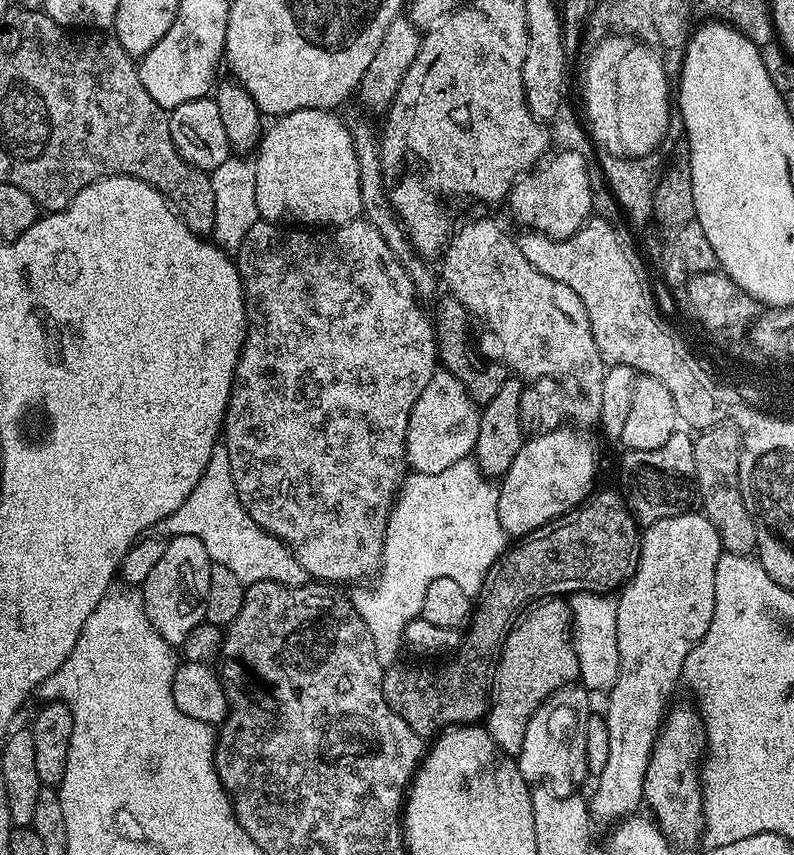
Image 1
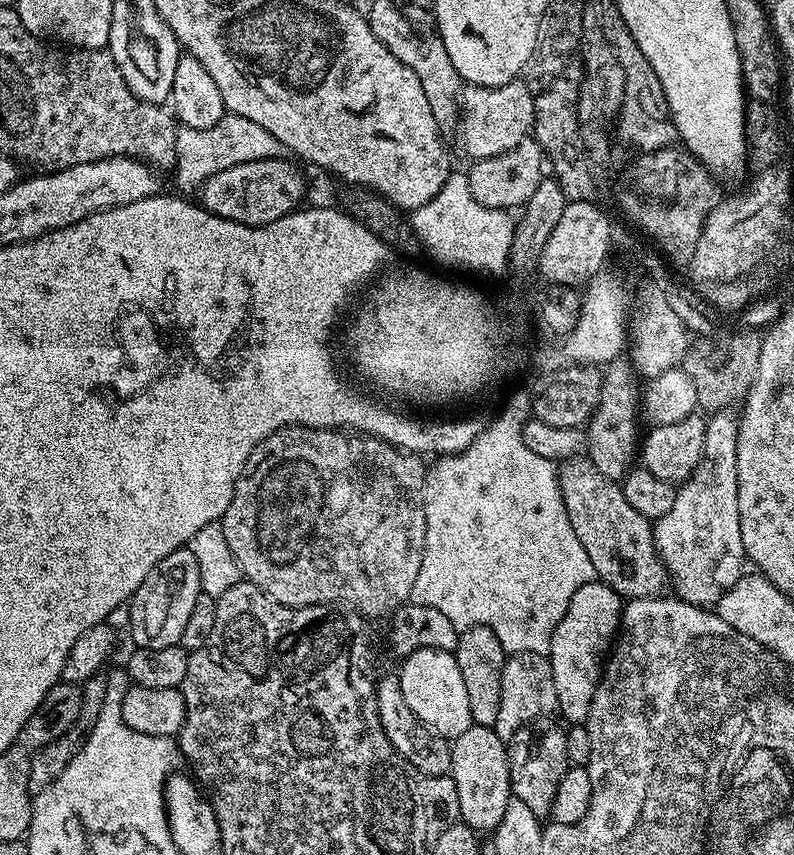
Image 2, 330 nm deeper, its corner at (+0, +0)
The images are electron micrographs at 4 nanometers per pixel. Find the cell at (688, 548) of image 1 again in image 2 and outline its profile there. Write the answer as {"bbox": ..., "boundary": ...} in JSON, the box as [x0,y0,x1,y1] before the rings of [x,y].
{"bbox":[655,411,746,606],"boundary":[[[713,411],[707,417],[706,442],[702,450],[700,465],[694,470],[689,480],[676,489],[674,506],[661,518],[655,521],[655,539],[657,554],[664,563],[668,578],[675,595],[681,600],[701,606],[715,606],[738,582],[745,571],[746,557],[742,546],[742,526],[738,526],[738,446],[736,439],[740,425],[732,412]]]}

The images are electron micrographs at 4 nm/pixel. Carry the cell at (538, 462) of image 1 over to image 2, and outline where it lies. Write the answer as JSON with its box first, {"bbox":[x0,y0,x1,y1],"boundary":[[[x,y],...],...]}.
{"bbox":[586,359,642,482],"boundary":[[[631,359],[611,360],[602,372],[604,385],[600,395],[600,407],[586,425],[588,450],[586,456],[592,460],[598,472],[617,482],[623,481],[633,467],[632,455],[638,452],[636,419],[642,416],[642,380],[632,365]]]}

